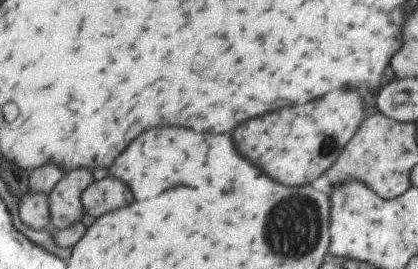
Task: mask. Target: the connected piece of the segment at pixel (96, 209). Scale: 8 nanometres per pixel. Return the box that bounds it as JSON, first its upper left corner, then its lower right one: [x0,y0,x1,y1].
[82,177,135,218]

